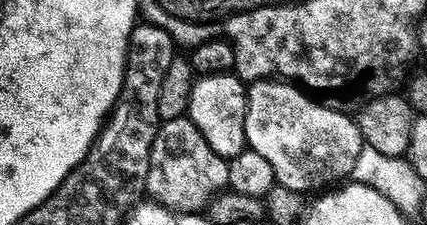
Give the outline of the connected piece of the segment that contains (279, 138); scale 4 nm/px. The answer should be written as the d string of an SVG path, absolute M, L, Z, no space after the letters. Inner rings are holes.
M262 79L248 86L245 102L248 148L259 151L271 163L276 184L291 187L291 191L302 195L309 195L312 189L324 190L348 178L363 146L361 126L354 118L352 121L347 114L328 109L308 96L312 97L288 80Z

